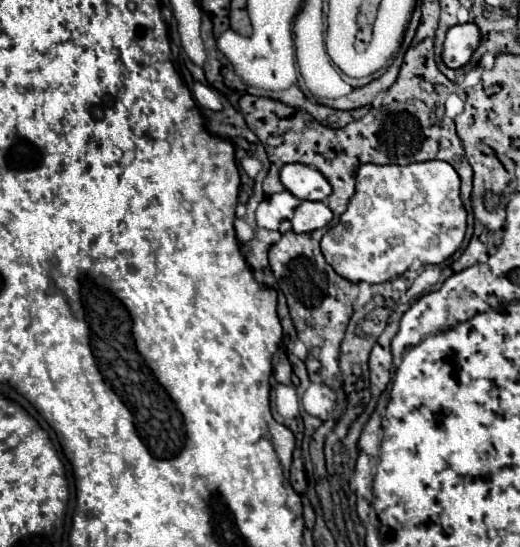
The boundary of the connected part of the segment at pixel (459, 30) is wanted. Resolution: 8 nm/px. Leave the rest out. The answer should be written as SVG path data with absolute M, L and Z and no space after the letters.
M473 23L453 25L445 37L445 47L443 47L443 55L441 55L443 63L451 69L463 67L475 53L479 39L481 39L481 35L479 35L477 25L473 25Z

